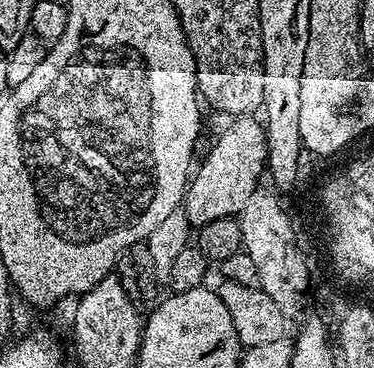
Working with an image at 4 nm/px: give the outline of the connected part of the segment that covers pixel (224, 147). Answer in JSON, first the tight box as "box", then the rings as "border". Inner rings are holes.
{"box":[184,115,266,229],"border":[[[244,115],[233,120],[231,127],[222,131],[218,144],[211,149],[206,160],[197,164],[192,178],[186,188],[184,196],[184,210],[191,228],[197,229],[217,219],[236,217],[248,205],[248,197],[252,197],[254,191],[259,190],[258,178],[264,175],[266,166],[266,129],[261,118],[254,115]]]}

